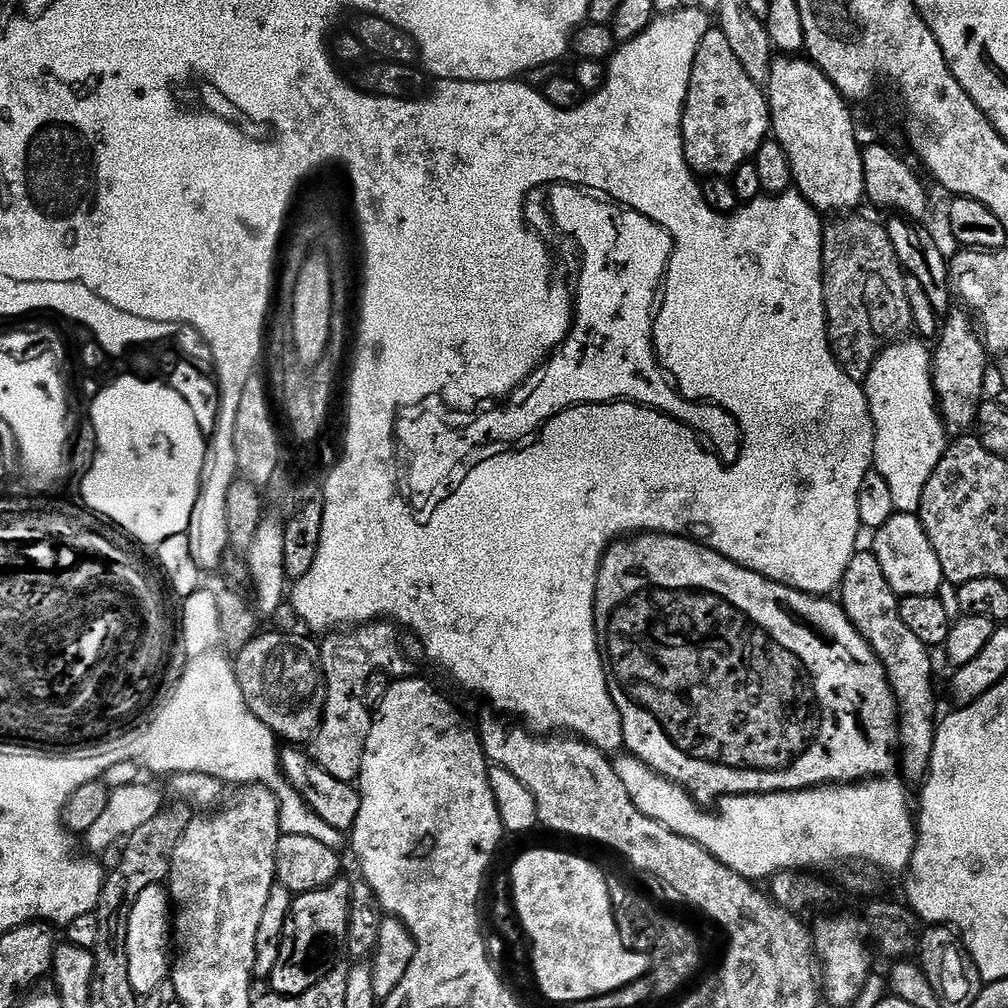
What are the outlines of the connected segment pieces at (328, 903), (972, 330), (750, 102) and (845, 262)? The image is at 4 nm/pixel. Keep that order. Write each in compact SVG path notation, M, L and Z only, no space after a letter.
M339 878L322 889L297 895L292 901L292 909L288 915L288 921L284 927L284 934L280 941L280 953L278 962L274 966L270 977L271 991L278 996L301 996L306 990L310 990L326 975L332 971L337 963L336 951L345 947L348 928L348 910L351 905L352 885L348 880Z
M949 311L932 352L932 386L936 391L936 402L940 419L945 429L952 434L964 434L975 425L984 392L984 379L988 376L990 353L980 340L973 317L967 311Z
M718 26L709 27L706 38L698 46L680 125L686 162L700 178L731 177L769 139L768 97L742 70L742 62L738 62L726 34Z
M840 214L824 224L824 318L828 321L828 345L832 348L834 358L847 376L863 382L867 380L868 371L880 353L889 344L907 337L913 323L904 285L906 273L898 254L894 254L887 227L881 221L879 224L876 220L856 215L860 214Z

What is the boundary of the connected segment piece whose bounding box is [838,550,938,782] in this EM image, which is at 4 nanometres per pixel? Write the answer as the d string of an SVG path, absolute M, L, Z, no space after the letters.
M857 550L850 558L850 566L846 570L844 580L838 589L838 600L844 609L844 613L850 618L850 622L866 638L866 642L874 650L874 654L882 662L882 666L888 675L888 681L892 687L892 693L898 701L898 724L902 729L902 755L898 764L904 773L905 781L923 781L928 774L928 763L934 750L934 738L936 737L937 721L932 721L932 715L936 712L936 692L932 689L932 656L930 648L923 644L918 636L909 627L904 626L902 616L899 614L901 597L886 582L886 574L882 574L882 566L878 566L878 558L871 550Z

